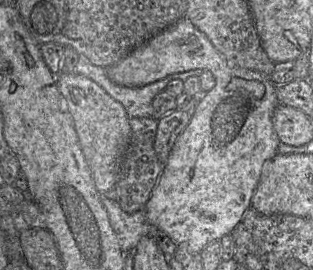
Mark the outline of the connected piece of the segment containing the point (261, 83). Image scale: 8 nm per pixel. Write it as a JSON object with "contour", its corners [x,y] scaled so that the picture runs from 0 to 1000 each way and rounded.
{"contour":[[[591,63],[342,248],[339,274],[377,315],[450,322],[537,278],[620,256],[668,259],[687,285],[687,319],[636,359],[626,404],[601,463],[569,504],[505,678],[466,752],[463,789],[470,819],[565,907],[597,904],[607,933],[642,937],[668,900],[703,893],[744,859],[802,767],[843,604],[888,567],[898,526],[869,452],[875,407],[891,385],[882,315],[866,285],[821,263],[735,244],[668,141]]]}

